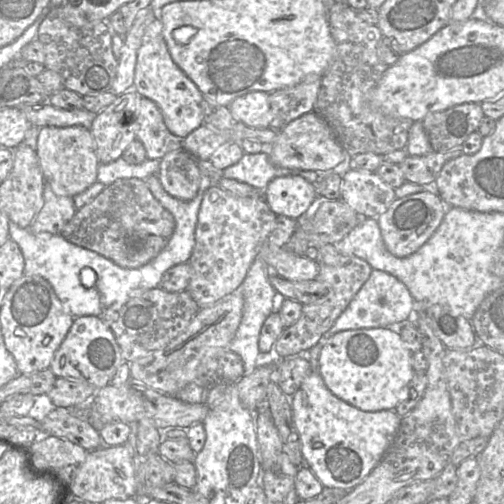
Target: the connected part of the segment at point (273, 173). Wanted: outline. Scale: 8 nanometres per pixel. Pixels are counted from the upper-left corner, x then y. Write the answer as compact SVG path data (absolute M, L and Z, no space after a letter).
M244 152L242 158L236 164L222 170L223 177L248 183L259 192L263 192L274 178L290 175L300 175L315 186L319 185L323 179L317 171L277 166L271 161L267 152L255 154Z

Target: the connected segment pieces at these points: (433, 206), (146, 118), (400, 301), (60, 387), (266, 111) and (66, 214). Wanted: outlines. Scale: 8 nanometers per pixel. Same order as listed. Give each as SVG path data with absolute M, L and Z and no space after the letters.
M428 191L395 199L387 211L376 218L386 249L398 258L412 255L434 234L447 209L448 206L438 194Z
M145 97L140 101L139 124L136 140L144 145L147 159L161 160L168 153L183 148L183 138L167 128L159 107Z
M372 270L369 279L323 336L324 339L329 340L333 335L344 330L387 327L413 318L415 311L422 311L421 304L415 303L403 282L387 272Z
M56 378L47 396L57 407L69 408L89 402L97 392L97 388L81 380Z
M253 91L237 97L229 105L235 119L253 128L271 128L269 93Z
M47 184L44 187L43 197L44 205L29 230L35 234L47 232L60 235L63 227L77 211L73 197L56 195Z

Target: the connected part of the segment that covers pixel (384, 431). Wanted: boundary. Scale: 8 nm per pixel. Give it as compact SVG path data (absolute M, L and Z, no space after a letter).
M312 370L291 397L293 421L301 443L305 465L324 488L351 490L360 484L381 461L399 430L402 417L396 410L363 411L335 396L318 370Z

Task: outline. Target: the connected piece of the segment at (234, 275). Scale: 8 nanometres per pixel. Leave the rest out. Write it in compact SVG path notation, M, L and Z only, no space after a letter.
M219 185L208 188L198 213L195 246L188 260L192 267L192 277L186 288L200 308L215 303L240 287L259 255L261 246L274 229L277 216L262 193L240 197Z

